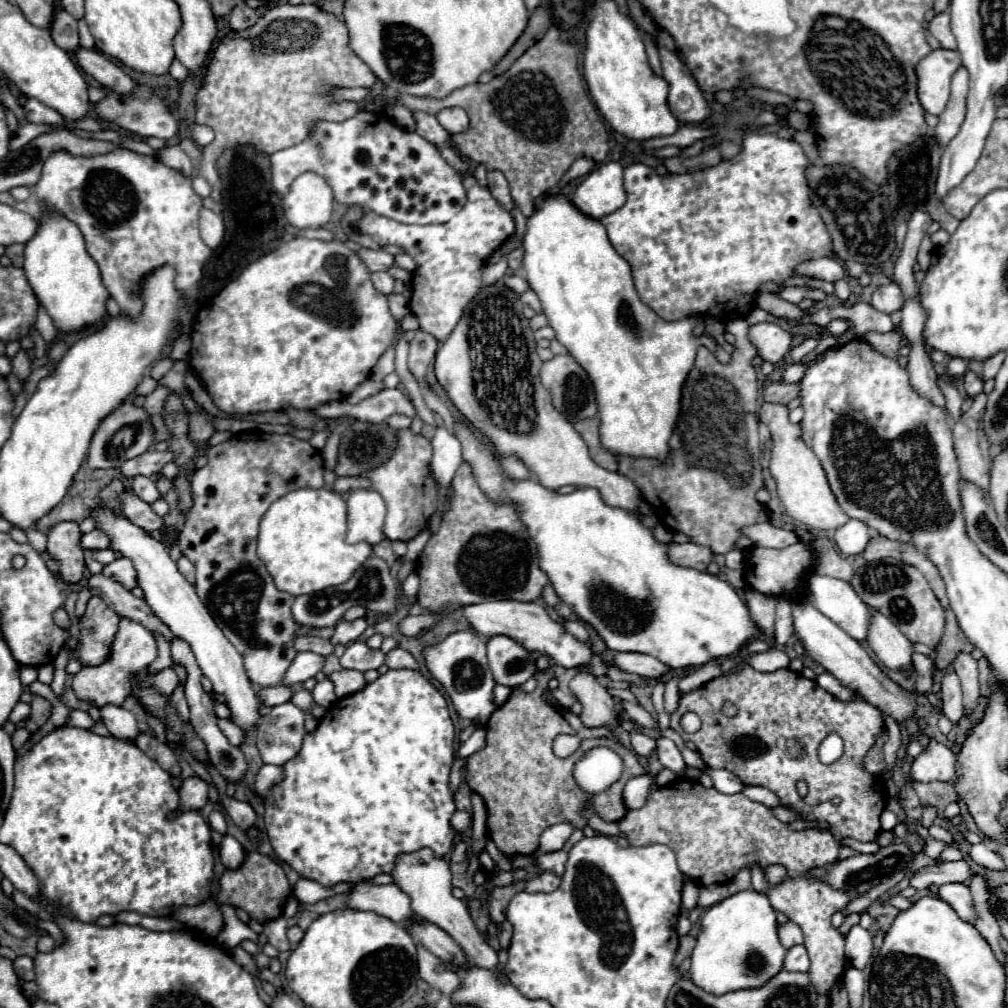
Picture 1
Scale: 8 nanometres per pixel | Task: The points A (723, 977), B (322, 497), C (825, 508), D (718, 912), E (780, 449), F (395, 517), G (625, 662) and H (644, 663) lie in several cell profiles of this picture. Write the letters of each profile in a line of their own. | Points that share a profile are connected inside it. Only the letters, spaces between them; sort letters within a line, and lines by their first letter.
A D
B
C E
F
G H

